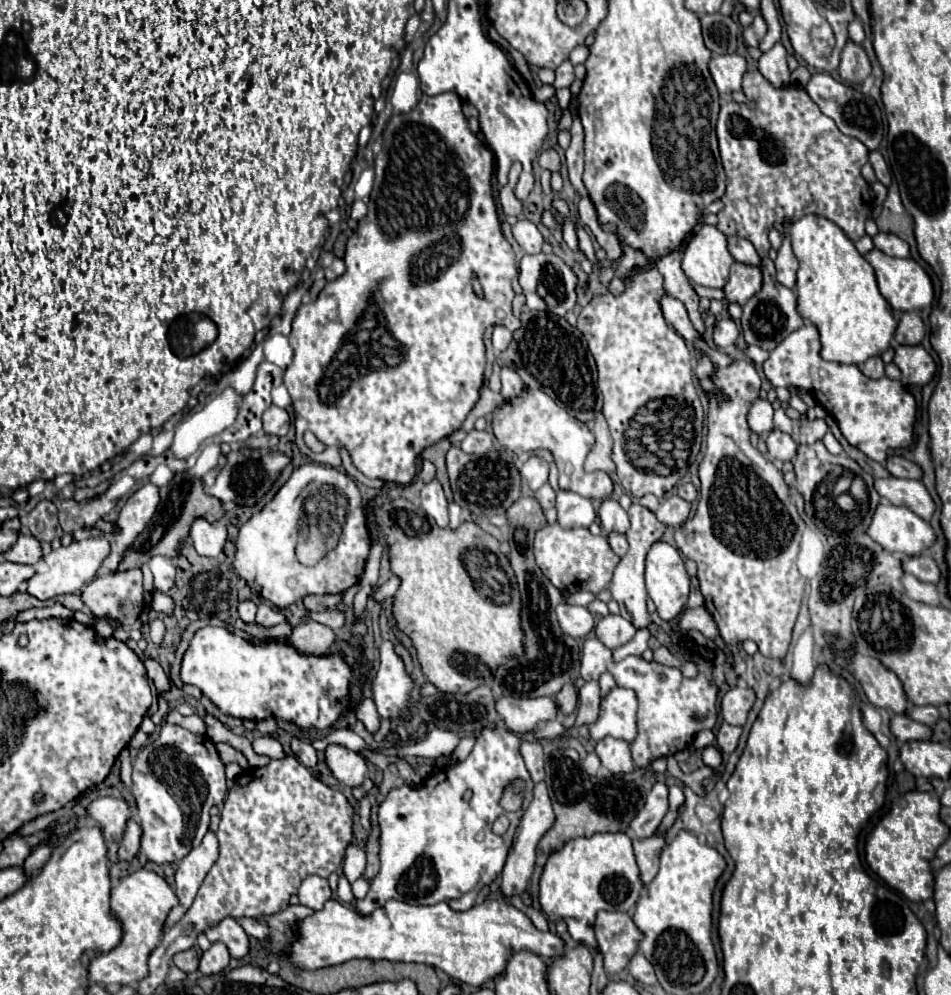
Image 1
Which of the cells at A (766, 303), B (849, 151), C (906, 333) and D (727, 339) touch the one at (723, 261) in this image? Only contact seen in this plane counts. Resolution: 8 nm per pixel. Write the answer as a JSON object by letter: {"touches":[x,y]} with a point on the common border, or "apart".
{"A":"apart","B":{"touches":[720,231]},"C":"apart","D":"apart"}

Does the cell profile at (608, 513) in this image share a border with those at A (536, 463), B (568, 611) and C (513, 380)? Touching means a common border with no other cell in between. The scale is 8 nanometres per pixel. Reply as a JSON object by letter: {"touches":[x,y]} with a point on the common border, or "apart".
{"A":"apart","B":"apart","C":"apart"}

